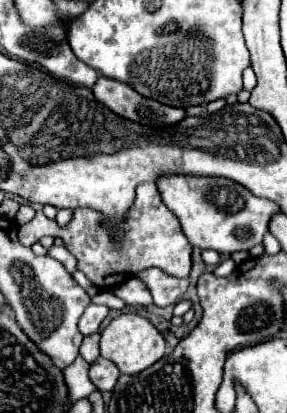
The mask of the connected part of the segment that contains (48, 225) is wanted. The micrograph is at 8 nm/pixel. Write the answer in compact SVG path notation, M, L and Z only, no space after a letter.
M145 182L137 190L135 204L127 212L127 222L119 230L119 240L113 244L109 232L101 226L101 216L95 210L75 210L73 220L67 228L59 228L55 220L47 218L37 211L29 224L18 227L18 239L21 244L31 247L41 236L61 238L65 248L77 258L77 268L99 288L109 290L125 282L129 276L135 276L147 268L159 268L173 278L187 278L191 270L191 244L181 232L179 220L163 204L161 194L153 182Z

